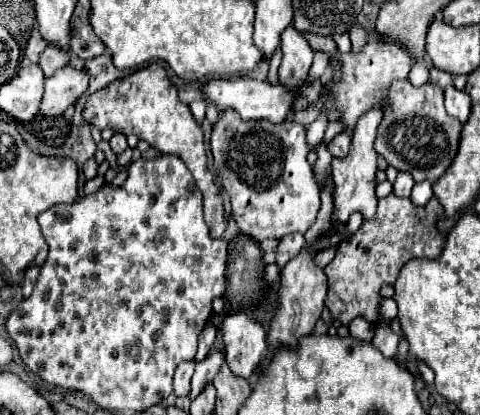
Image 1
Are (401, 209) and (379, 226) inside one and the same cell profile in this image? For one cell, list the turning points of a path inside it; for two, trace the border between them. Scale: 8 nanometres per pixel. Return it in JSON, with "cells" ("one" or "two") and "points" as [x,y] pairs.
{"cells":"one","points":[[397,223]]}

